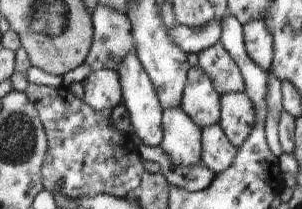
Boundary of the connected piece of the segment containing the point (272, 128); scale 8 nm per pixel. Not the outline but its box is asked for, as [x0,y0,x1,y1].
[266,73,284,157]

